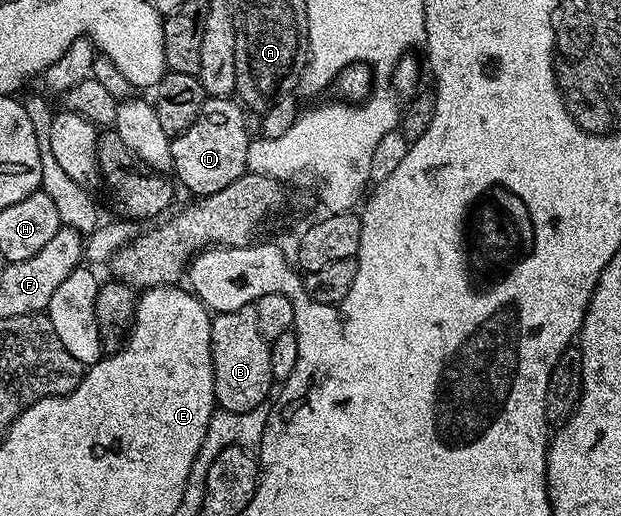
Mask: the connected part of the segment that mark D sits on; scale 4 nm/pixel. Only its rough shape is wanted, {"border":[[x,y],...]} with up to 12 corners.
{"border":[[207,97],[171,138],[173,178],[191,196],[247,174],[247,112]]}

